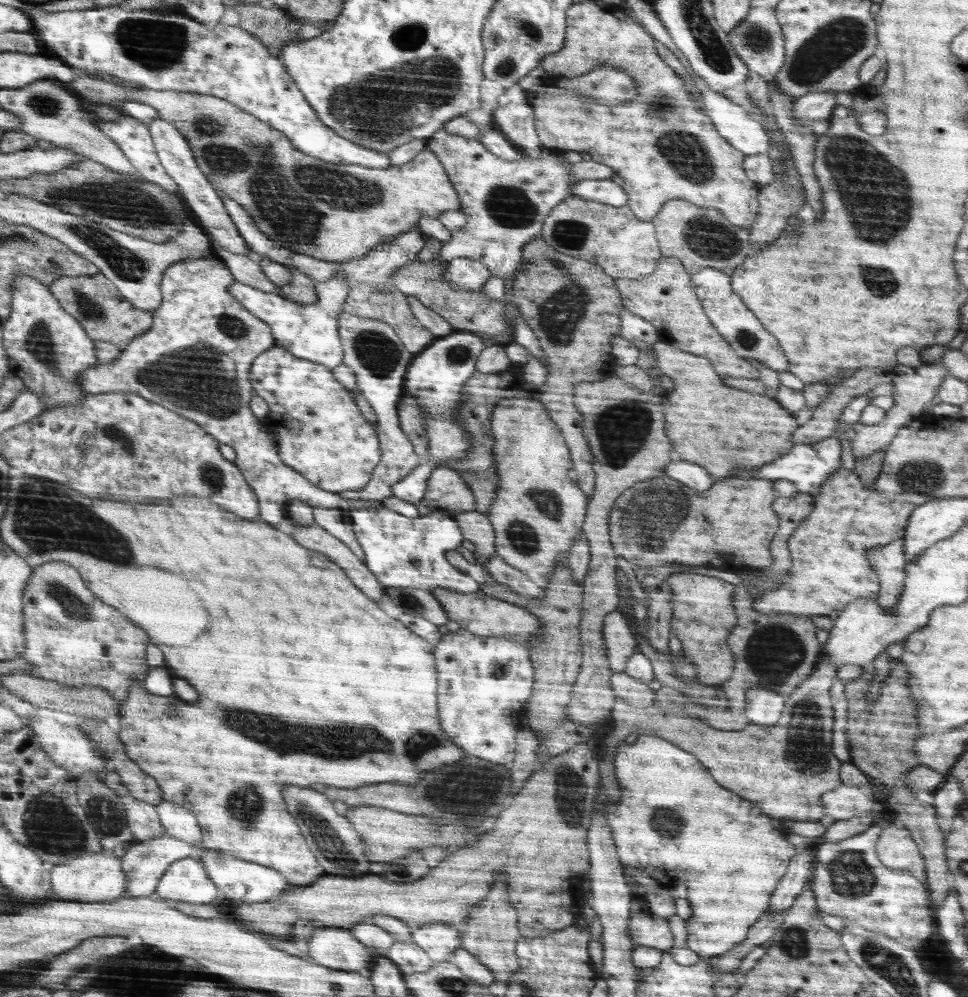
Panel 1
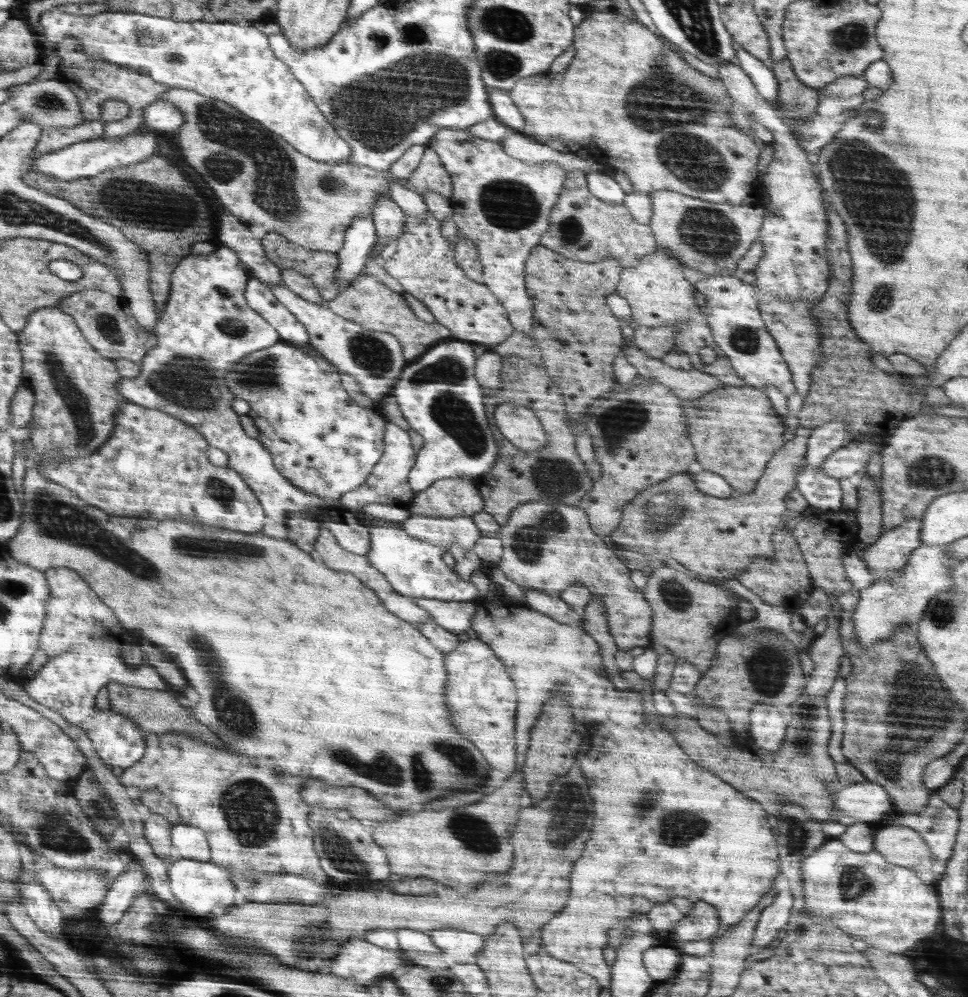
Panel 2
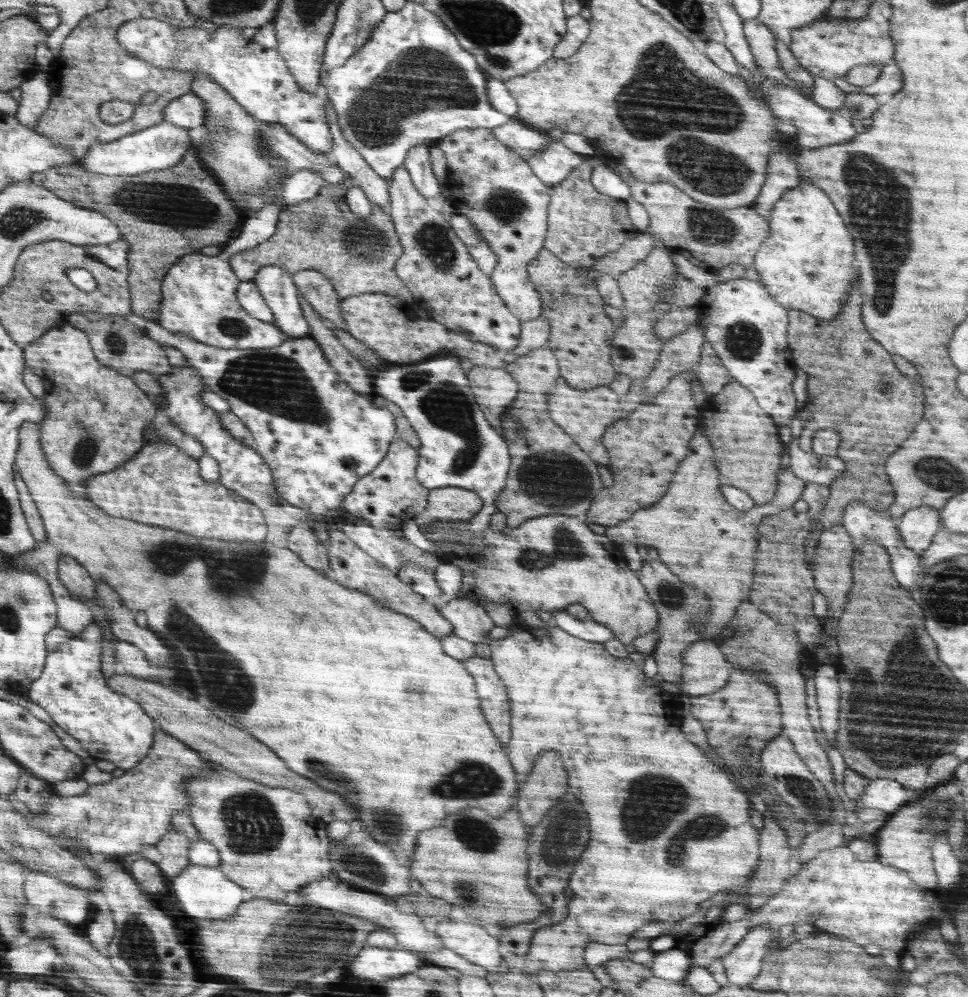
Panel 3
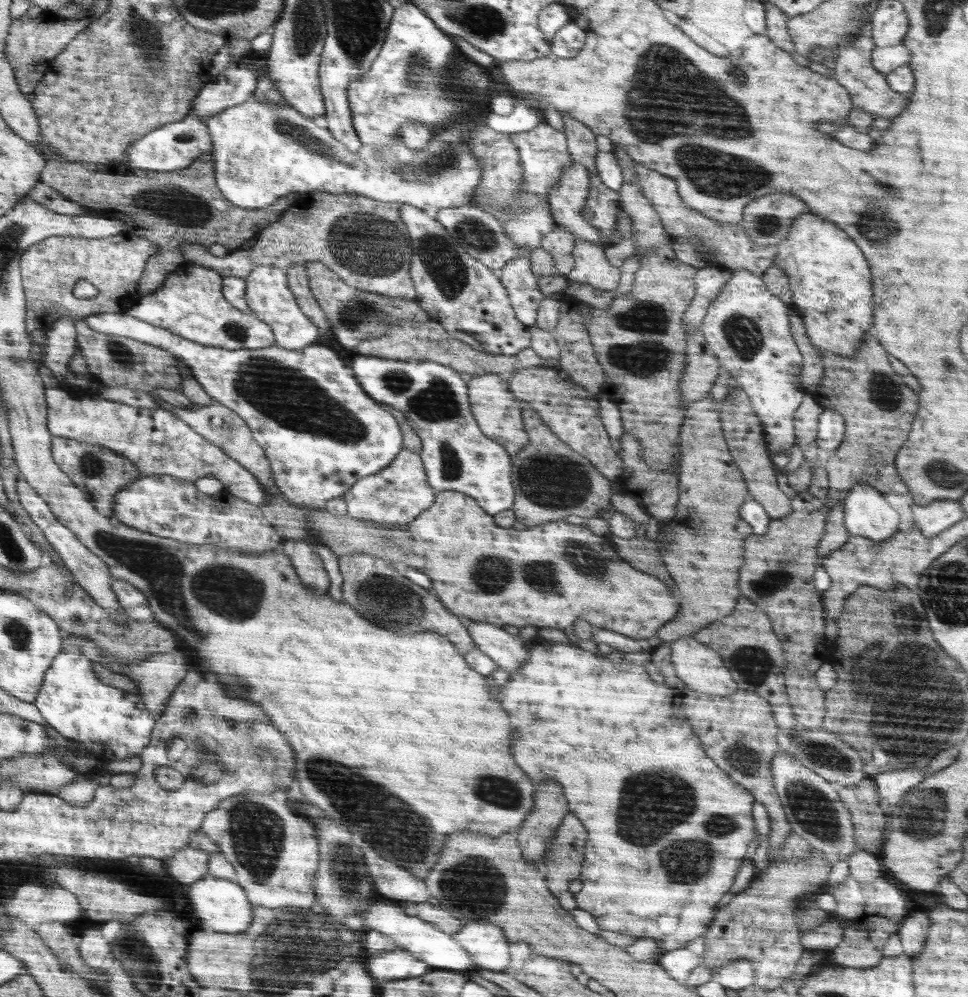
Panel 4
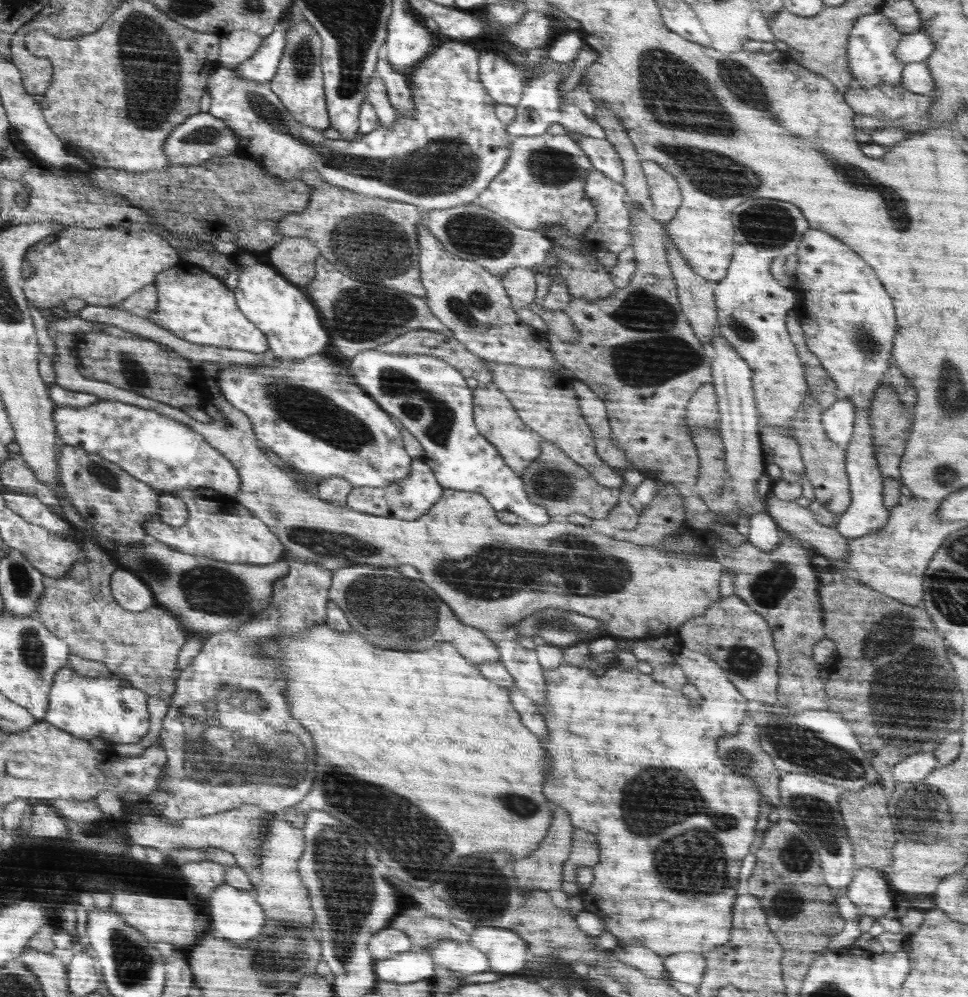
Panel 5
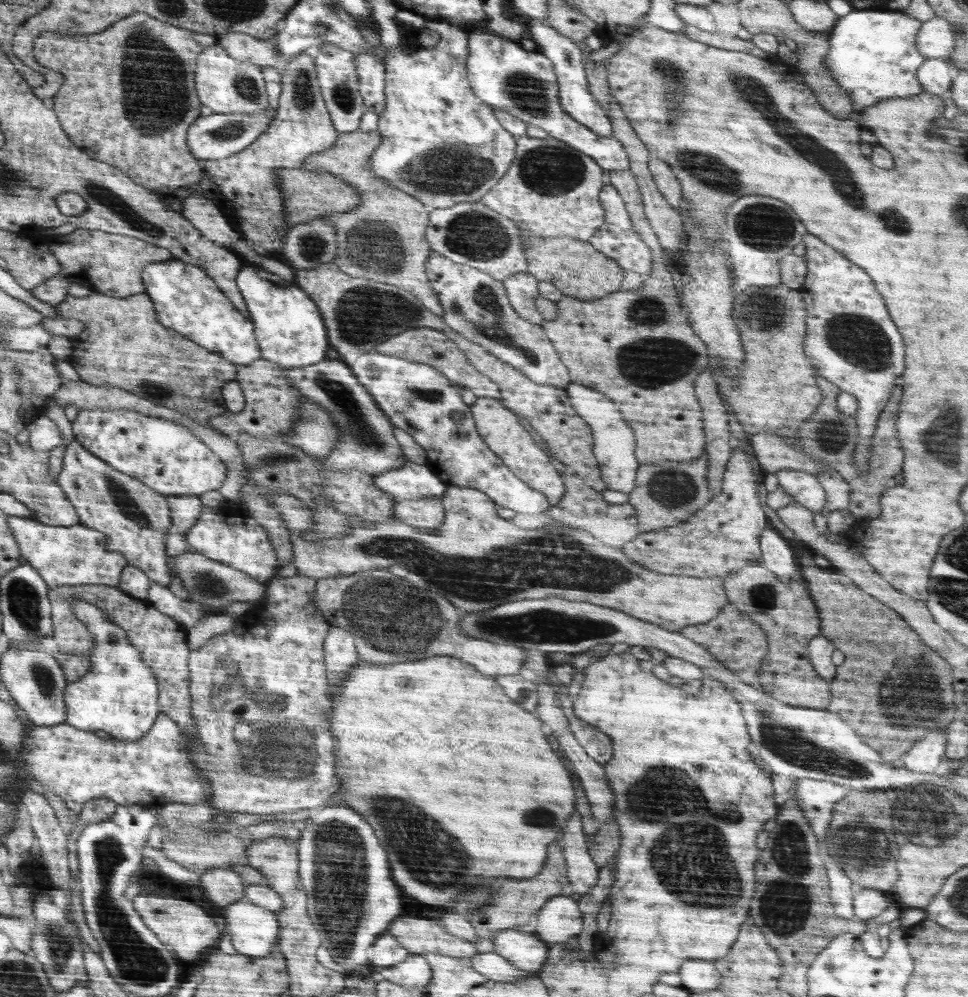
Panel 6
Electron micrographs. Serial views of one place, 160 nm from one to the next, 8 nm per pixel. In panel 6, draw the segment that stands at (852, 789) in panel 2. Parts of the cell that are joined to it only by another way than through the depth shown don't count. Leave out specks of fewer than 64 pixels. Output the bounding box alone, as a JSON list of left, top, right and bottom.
[902,734,944,776]

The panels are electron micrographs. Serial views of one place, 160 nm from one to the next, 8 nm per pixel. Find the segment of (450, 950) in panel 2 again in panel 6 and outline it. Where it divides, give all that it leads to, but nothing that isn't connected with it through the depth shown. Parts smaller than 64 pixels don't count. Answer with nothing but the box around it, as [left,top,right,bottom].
[493,929,550,974]

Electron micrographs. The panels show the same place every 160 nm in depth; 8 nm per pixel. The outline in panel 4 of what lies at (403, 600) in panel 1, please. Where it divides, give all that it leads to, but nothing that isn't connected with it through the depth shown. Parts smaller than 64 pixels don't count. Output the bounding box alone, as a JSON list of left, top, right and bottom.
[462,619,530,674]

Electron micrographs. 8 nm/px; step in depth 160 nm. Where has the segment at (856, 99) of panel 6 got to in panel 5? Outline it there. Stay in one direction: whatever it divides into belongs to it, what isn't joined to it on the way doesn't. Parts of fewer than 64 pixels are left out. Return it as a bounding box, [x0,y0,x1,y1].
[846,12,906,88]

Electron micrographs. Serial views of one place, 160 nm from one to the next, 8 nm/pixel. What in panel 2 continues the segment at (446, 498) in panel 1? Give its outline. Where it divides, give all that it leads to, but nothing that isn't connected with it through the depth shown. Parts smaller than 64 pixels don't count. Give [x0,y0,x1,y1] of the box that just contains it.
[409,478,484,517]

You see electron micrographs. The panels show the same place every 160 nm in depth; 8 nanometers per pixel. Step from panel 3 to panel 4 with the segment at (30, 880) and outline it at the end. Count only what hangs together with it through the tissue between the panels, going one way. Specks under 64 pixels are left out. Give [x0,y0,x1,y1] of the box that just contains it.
[6,881,83,929]

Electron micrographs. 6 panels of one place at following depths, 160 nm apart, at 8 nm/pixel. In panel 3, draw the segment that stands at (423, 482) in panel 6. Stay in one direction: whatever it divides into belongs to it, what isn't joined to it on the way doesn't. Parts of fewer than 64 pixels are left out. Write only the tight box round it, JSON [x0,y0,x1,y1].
[125,312,396,546]

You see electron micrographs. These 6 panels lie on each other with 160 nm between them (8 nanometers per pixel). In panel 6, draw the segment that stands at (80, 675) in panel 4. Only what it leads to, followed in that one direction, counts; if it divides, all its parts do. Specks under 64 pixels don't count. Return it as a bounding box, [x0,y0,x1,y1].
[63,598,161,742]

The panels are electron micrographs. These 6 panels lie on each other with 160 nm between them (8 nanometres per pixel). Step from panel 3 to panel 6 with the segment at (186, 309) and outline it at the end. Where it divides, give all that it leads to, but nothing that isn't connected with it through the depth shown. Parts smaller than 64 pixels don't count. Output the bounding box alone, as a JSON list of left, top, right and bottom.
[142,258,262,366]

